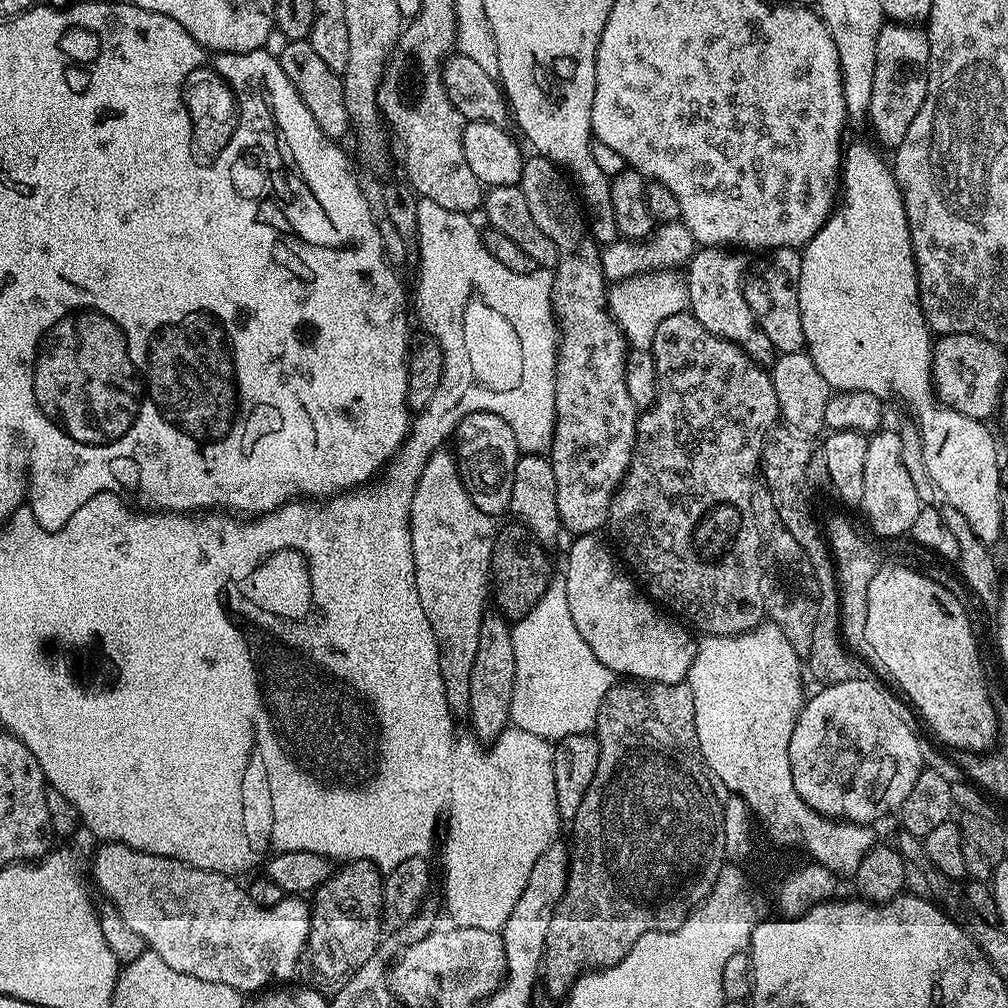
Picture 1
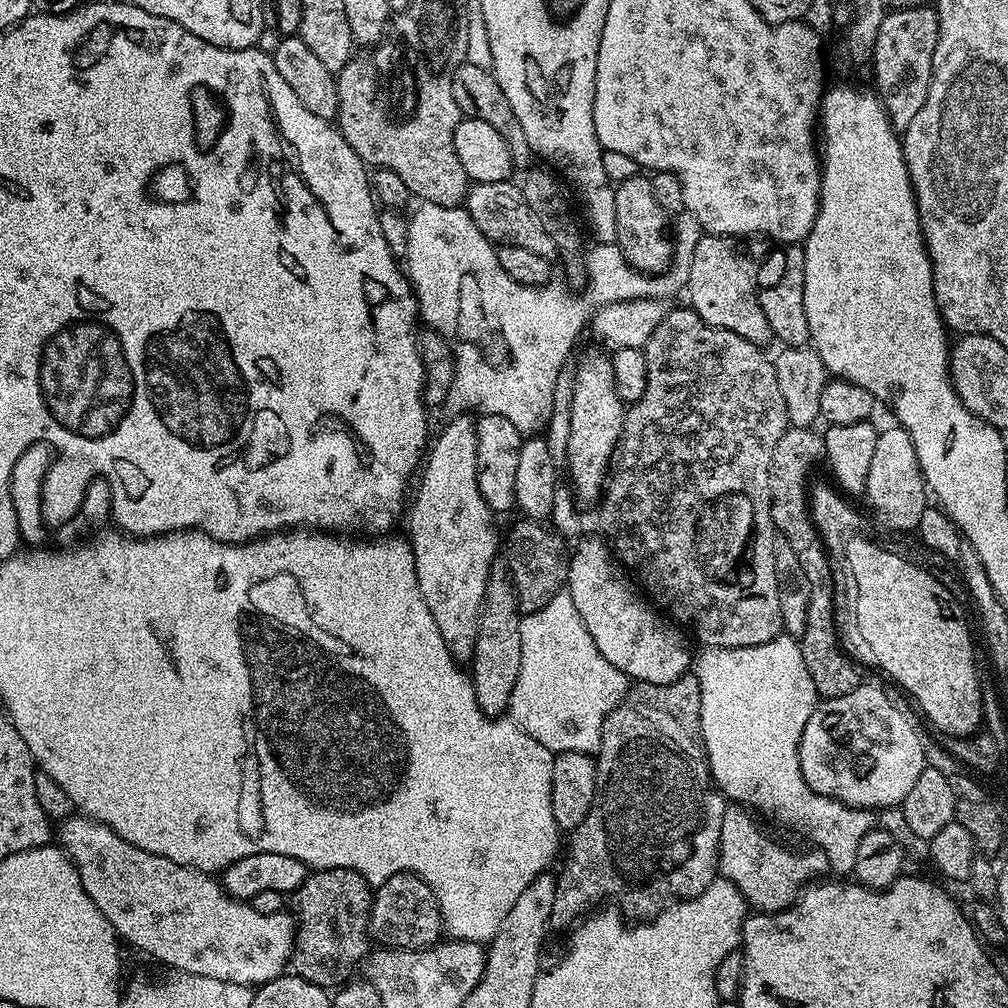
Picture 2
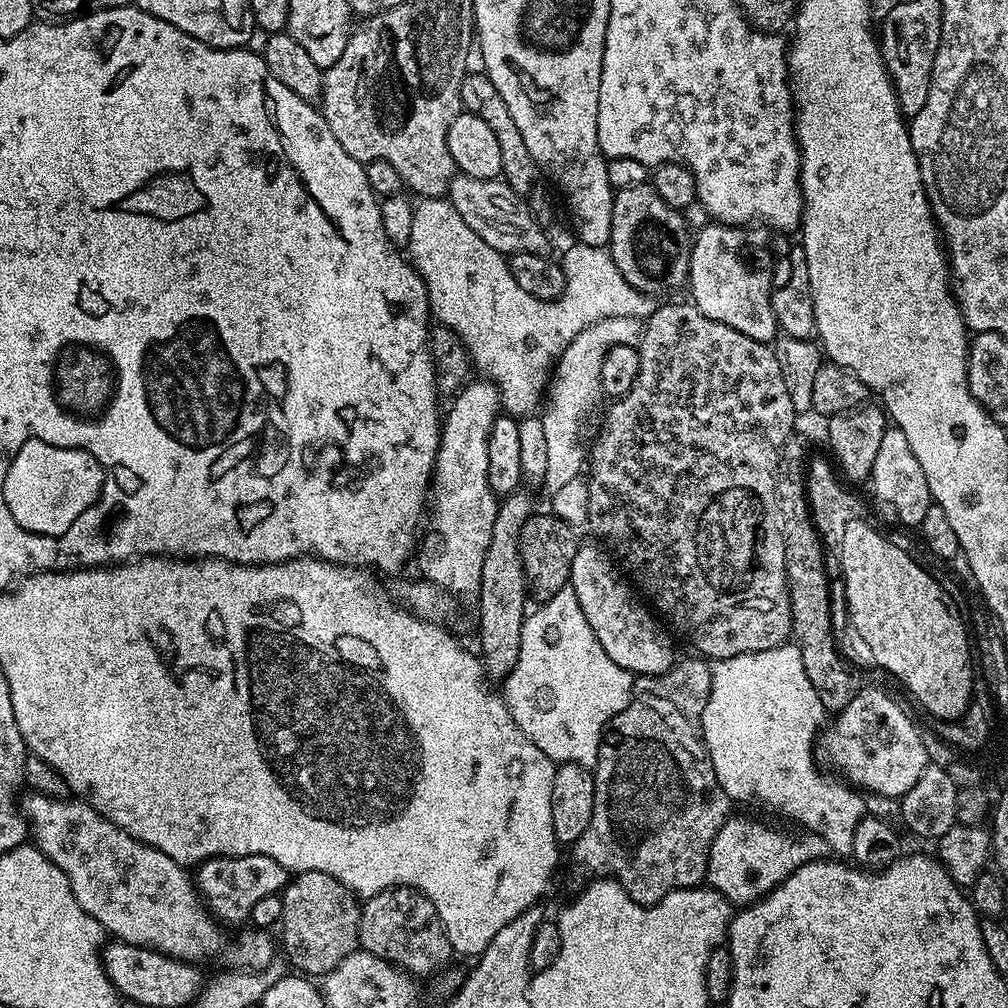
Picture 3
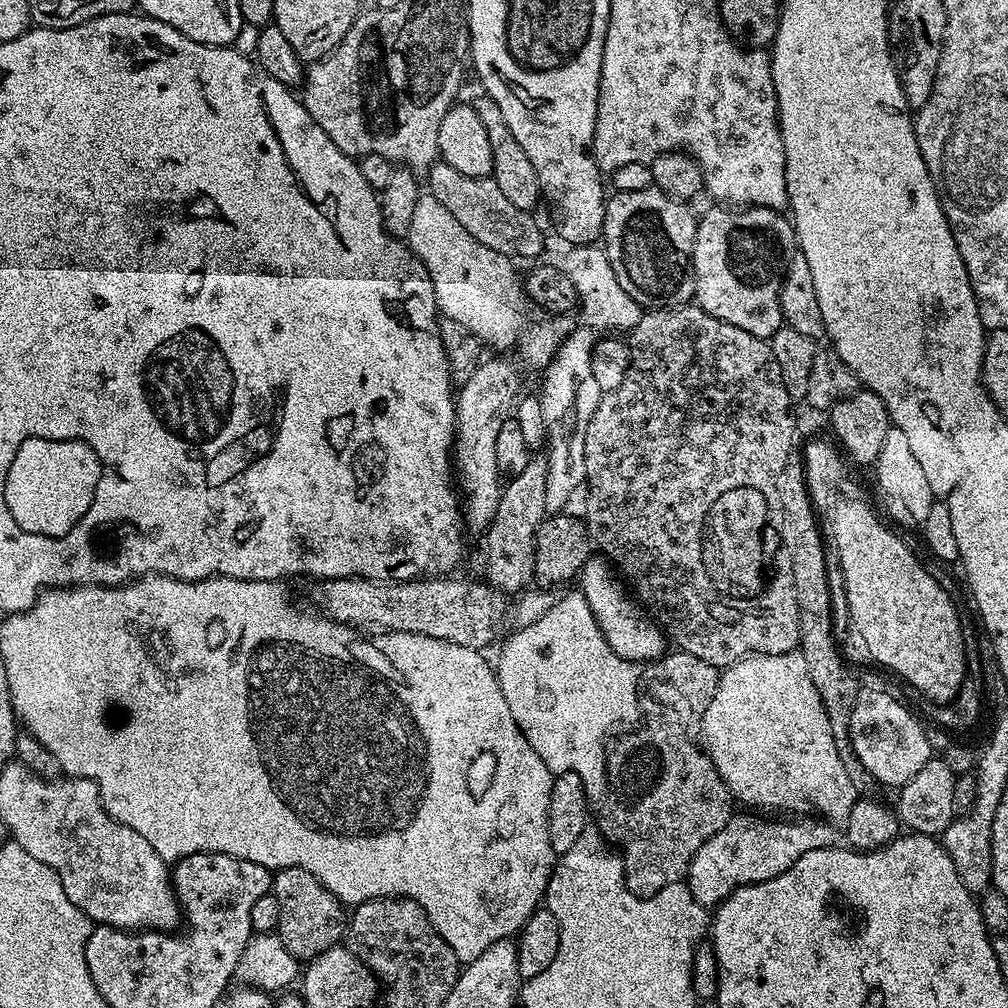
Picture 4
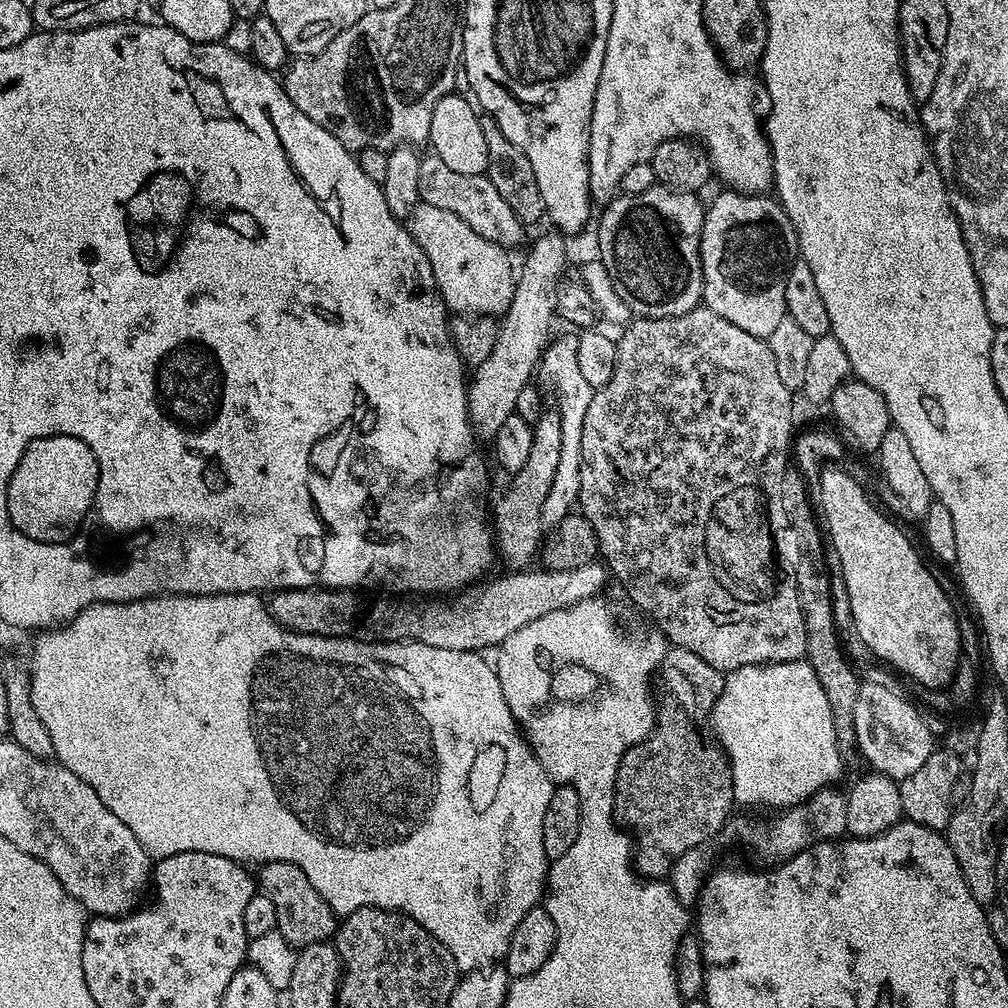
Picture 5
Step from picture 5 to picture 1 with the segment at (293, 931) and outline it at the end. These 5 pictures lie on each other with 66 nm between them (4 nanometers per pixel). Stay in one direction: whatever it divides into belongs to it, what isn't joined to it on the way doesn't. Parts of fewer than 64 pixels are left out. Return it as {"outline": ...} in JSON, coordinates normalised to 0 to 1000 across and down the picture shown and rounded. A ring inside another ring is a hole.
{"outline":[[[350,853],[334,860],[326,873],[315,879],[308,893],[310,914],[304,941],[304,955],[300,960],[300,968],[304,971],[305,979],[319,985],[322,990],[328,990],[347,974],[353,962],[362,956],[373,944],[379,936],[377,921],[379,922],[379,883],[381,882],[381,869],[376,861],[372,861],[365,853]]]}

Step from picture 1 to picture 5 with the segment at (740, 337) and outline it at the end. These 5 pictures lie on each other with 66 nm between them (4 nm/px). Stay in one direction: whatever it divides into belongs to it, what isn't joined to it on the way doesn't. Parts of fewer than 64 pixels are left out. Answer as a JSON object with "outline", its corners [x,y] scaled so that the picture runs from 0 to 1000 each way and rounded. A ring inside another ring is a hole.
{"outline":[[[711,189],[698,207],[698,223],[694,237],[694,259],[698,277],[696,302],[697,305],[708,308],[712,315],[720,315],[720,319],[728,319],[728,323],[740,327],[740,331],[760,335],[772,324],[772,319],[776,319],[776,315],[782,313],[780,276],[788,257],[790,229],[784,216],[778,211],[773,197],[762,192],[714,189],[718,190]]]}

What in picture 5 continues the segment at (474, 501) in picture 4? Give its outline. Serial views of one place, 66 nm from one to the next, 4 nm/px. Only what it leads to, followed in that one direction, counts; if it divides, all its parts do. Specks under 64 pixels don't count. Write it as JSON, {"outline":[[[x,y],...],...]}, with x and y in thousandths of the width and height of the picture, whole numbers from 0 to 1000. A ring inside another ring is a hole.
{"outline":[[[556,232],[547,233],[534,235],[529,240],[520,263],[517,266],[515,263],[511,275],[512,287],[503,310],[499,311],[495,318],[490,347],[486,347],[486,355],[482,355],[482,359],[478,359],[478,363],[467,370],[464,381],[464,414],[468,417],[473,434],[492,434],[494,423],[498,423],[502,415],[510,412],[514,390],[529,376],[528,369],[530,373],[540,346],[544,344],[549,332],[550,287],[553,285],[552,277],[560,270],[560,257],[563,250],[560,247],[561,235]]]}

